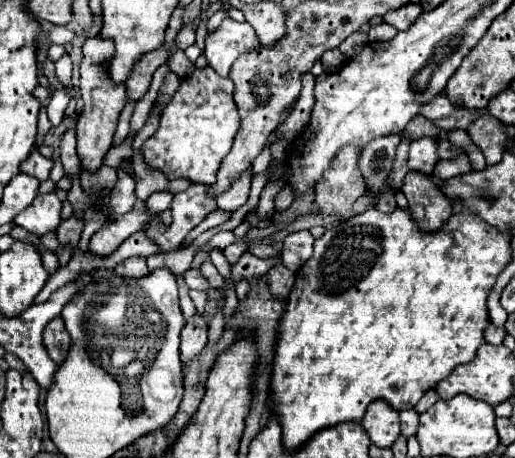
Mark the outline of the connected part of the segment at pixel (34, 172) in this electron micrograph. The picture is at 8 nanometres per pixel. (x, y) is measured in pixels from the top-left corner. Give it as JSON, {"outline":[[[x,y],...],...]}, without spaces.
{"outline":[[[33,149],[31,155],[29,155],[29,159],[21,165],[21,171],[27,173],[27,175],[31,175],[31,177],[37,177],[39,181],[45,181],[45,179],[49,179],[51,167],[53,167],[53,161],[45,159],[37,149]]]}

